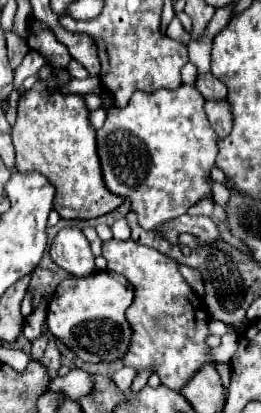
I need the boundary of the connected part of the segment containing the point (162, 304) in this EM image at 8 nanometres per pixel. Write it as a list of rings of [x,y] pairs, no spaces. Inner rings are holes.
[[[110,239],[102,243],[102,255],[108,261],[108,271],[116,271],[124,275],[134,287],[134,301],[128,309],[128,323],[132,323],[132,347],[124,355],[122,363],[136,367],[138,371],[144,371],[146,367],[154,365],[156,373],[160,375],[162,385],[166,385],[168,389],[182,387],[194,375],[194,319],[206,319],[206,313],[202,313],[202,309],[198,311],[200,315],[196,315],[198,305],[192,305],[190,301],[190,299],[200,299],[200,297],[194,295],[190,285],[180,275],[178,263],[156,249],[138,245],[132,239],[126,239],[126,241]]]

